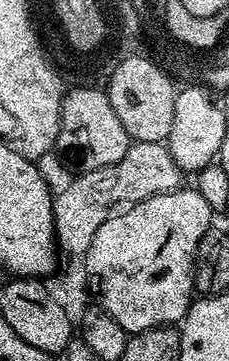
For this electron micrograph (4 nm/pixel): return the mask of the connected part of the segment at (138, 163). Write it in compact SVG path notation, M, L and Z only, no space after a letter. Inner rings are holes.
M132 141L126 155L110 167L98 167L89 173L73 176L70 188L55 194L52 203L54 241L61 250L83 255L87 253L94 235L106 219L130 211L138 203L154 195L173 193L181 188L182 170L170 155L167 144Z

